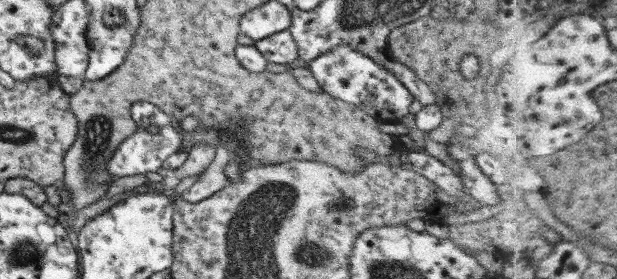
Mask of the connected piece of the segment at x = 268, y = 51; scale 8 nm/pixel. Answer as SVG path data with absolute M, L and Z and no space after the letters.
M289 29L255 41L254 45L264 55L267 62L292 63L298 54L296 43Z

